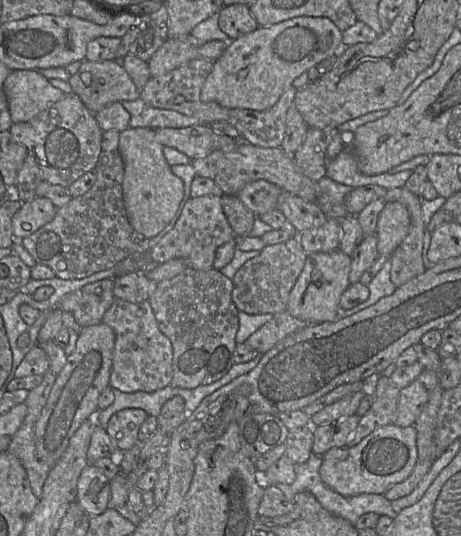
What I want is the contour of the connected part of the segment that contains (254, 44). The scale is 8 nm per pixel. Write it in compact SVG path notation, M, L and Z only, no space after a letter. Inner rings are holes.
M299 16L271 26L259 26L253 32L231 41L213 62L213 68L202 86L200 99L202 102L216 102L225 108L267 110L277 103L298 76L331 55L339 56L342 48L342 31L326 17Z

